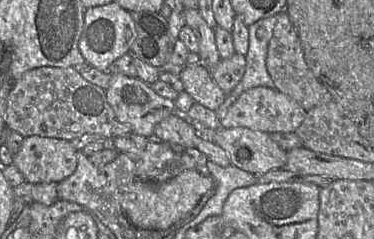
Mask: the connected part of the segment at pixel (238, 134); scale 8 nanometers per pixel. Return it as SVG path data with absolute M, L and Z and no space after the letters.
M219 127L213 142L226 151L232 165L256 176L283 168L287 161L287 151L262 131Z

